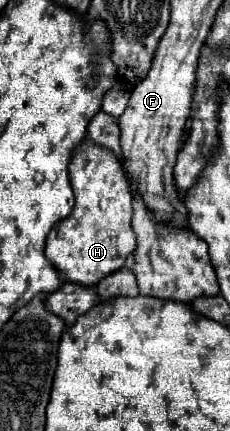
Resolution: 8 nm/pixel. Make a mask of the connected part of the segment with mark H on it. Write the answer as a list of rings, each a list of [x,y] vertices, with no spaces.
[[[84,140],[76,148],[68,170],[76,204],[72,214],[52,228],[44,252],[48,262],[68,282],[94,288],[104,276],[124,268],[126,256],[136,248],[136,238],[130,228],[132,192],[120,160],[94,142]]]

